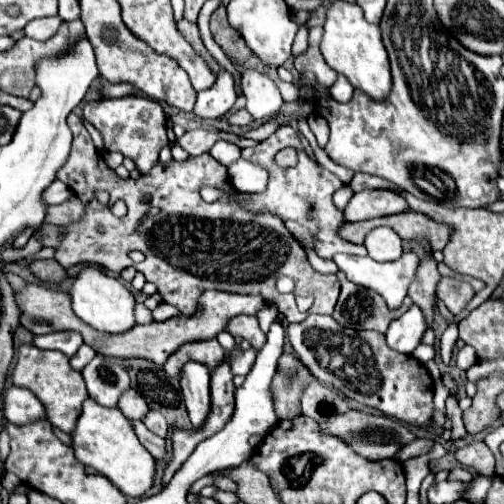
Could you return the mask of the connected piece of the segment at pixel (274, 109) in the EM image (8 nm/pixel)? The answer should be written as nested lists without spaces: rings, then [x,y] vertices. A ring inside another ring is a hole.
[[[245,69],[241,89],[247,97],[247,111],[255,121],[267,121],[279,113],[283,99],[277,85],[267,75]]]

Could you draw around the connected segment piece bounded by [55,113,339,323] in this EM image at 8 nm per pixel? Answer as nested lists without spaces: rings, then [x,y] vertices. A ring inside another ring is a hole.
[[[69,113],[67,123],[73,131],[73,149],[71,149],[71,155],[69,155],[65,167],[59,169],[57,179],[61,179],[71,191],[75,191],[77,197],[81,197],[81,201],[85,203],[85,215],[79,223],[65,227],[65,237],[55,253],[55,259],[63,267],[73,267],[79,263],[97,263],[97,265],[105,267],[107,271],[119,273],[121,269],[133,265],[137,271],[141,271],[145,275],[147,281],[157,285],[157,293],[163,297],[165,303],[175,305],[187,317],[191,313],[195,313],[195,309],[199,307],[199,293],[205,293],[209,289],[225,291],[225,293],[241,293],[241,295],[261,295],[267,303],[275,303],[279,313],[289,323],[299,323],[309,313],[321,313],[321,315],[333,313],[333,307],[339,297],[337,277],[321,277],[321,273],[317,273],[309,265],[305,249],[301,247],[299,241],[295,241],[295,237],[291,237],[291,233],[287,233],[281,217],[275,217],[273,213],[251,213],[251,209],[243,209],[243,205],[239,205],[239,199],[237,199],[239,191],[229,181],[227,167],[221,165],[219,161],[215,161],[209,153],[199,155],[199,157],[189,157],[183,163],[171,161],[171,165],[167,165],[167,167],[157,163],[151,169],[151,173],[141,175],[139,179],[121,179],[113,169],[107,167],[107,163],[95,149],[93,139],[87,133],[83,121],[75,113]],[[205,185],[223,189],[225,195],[221,199],[217,199],[215,203],[205,203],[199,193],[201,187],[205,187]],[[97,191],[107,191],[109,203],[103,205],[95,195]],[[119,199],[125,201],[125,205],[127,205],[125,217],[115,217],[111,211],[111,207]],[[151,207],[157,207],[159,213],[153,219],[141,221],[141,215],[145,215]],[[133,249],[139,249],[145,255],[145,261],[135,263],[129,257],[129,251],[133,251]],[[277,277],[291,277],[295,281],[295,289],[291,293],[281,293],[275,285]],[[297,297],[313,297],[313,305],[307,311],[301,311],[297,305]]]

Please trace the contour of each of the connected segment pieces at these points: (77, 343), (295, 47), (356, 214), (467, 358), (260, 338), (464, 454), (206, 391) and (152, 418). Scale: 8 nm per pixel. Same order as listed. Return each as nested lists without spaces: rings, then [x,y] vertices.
[[[59,331],[59,333],[49,333],[49,335],[35,335],[31,345],[37,349],[57,349],[65,353],[67,357],[73,357],[77,349],[81,347],[83,339],[75,331]]]
[[[303,24],[299,27],[299,30],[294,39],[294,43],[292,45],[292,55],[294,57],[306,51],[308,47],[308,33],[309,28],[306,24]]]
[[[365,189],[351,197],[345,207],[345,221],[367,221],[373,217],[405,213],[407,209],[405,197],[393,189]]]
[[[465,345],[465,347],[459,349],[459,353],[457,353],[457,365],[459,365],[459,369],[465,371],[465,369],[469,369],[475,361],[477,361],[477,357],[475,357],[475,349],[473,349],[473,347]]]
[[[237,315],[229,321],[227,325],[227,331],[235,337],[235,339],[245,339],[249,341],[251,349],[255,351],[261,351],[263,345],[265,345],[265,333],[259,329],[259,323],[257,323],[257,317],[253,315]]]
[[[469,443],[455,451],[455,459],[471,469],[475,469],[479,475],[493,475],[495,473],[495,459],[485,443]]]
[[[187,363],[181,373],[181,391],[189,411],[189,419],[195,429],[201,429],[207,421],[207,413],[211,411],[211,375],[201,363]]]
[[[149,411],[147,417],[143,419],[143,423],[145,423],[147,429],[153,431],[155,435],[159,435],[159,437],[167,437],[167,429],[169,429],[169,425],[167,425],[167,421],[165,421],[165,417],[163,417],[161,413]]]

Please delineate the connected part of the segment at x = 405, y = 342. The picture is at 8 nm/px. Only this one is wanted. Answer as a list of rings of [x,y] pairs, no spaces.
[[[411,305],[401,317],[391,321],[385,333],[385,341],[391,349],[409,355],[419,345],[423,333],[425,333],[425,317],[417,305]]]

